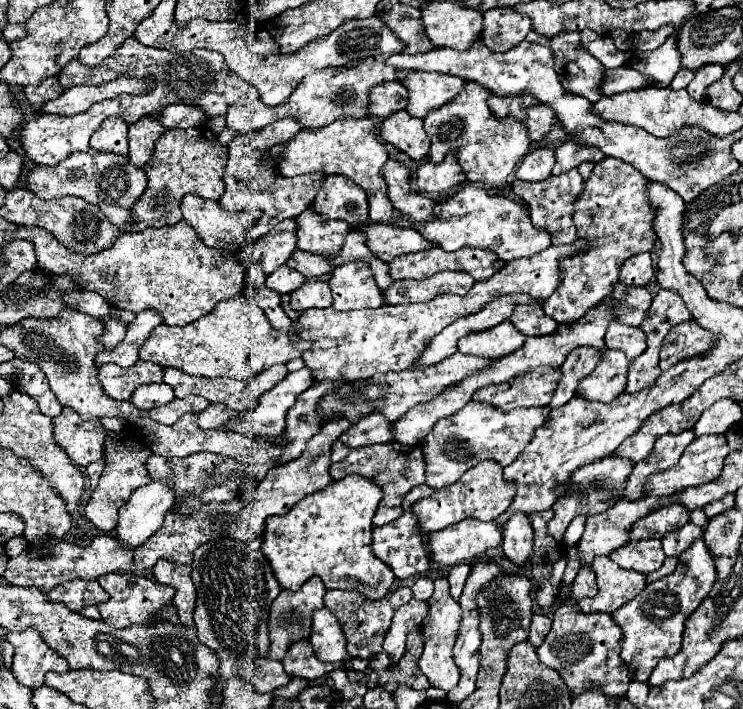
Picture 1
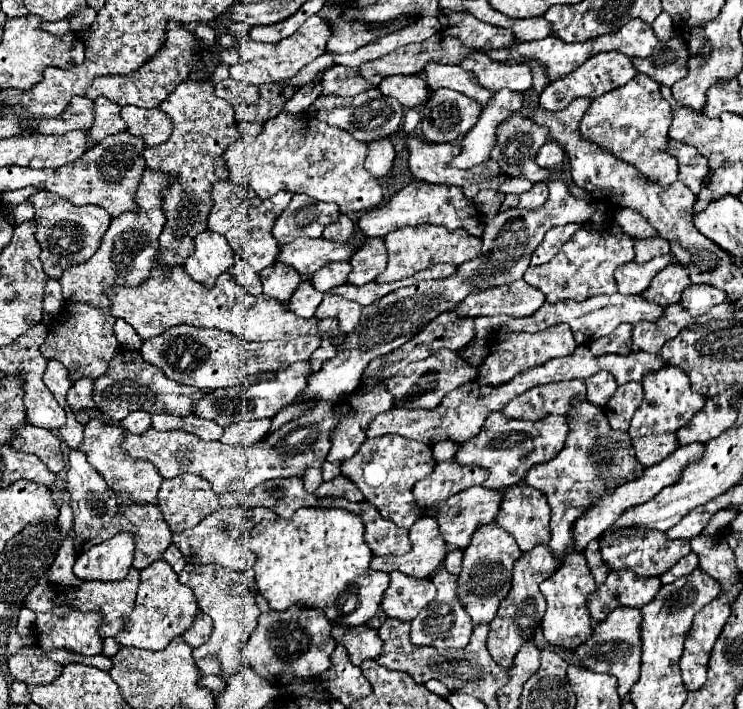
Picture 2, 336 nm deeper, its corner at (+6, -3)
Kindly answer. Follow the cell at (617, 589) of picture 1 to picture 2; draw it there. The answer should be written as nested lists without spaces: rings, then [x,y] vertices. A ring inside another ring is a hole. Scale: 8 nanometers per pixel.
[[[610,571],[606,581],[588,599],[590,617],[602,621],[616,607],[642,607],[654,599],[660,585],[658,577],[644,579],[632,571]]]

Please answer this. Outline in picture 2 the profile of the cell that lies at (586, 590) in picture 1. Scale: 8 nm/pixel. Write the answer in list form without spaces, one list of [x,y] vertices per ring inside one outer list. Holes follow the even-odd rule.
[[[648,529],[648,531],[640,533],[638,537],[624,537],[616,543],[610,543],[610,545],[604,543],[600,547],[600,553],[602,553],[602,559],[604,559],[604,563],[610,571],[630,569],[630,571],[634,571],[636,575],[642,575],[642,577],[656,577],[656,575],[668,571],[672,565],[676,565],[678,559],[688,555],[690,543],[686,539],[672,541],[672,539],[666,539],[666,535],[662,531]]]

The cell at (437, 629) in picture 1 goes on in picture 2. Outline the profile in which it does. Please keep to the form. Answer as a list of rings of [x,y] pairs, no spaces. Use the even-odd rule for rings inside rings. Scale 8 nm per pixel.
[[[440,569],[432,577],[432,583],[436,585],[436,599],[432,603],[428,603],[418,613],[418,617],[414,617],[410,621],[410,641],[414,645],[428,645],[434,649],[462,649],[470,641],[472,621],[456,597],[456,577],[450,575],[448,571]]]

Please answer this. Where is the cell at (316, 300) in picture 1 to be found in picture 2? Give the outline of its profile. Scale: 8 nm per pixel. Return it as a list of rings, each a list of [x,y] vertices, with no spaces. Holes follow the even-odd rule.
[[[300,283],[300,287],[294,291],[294,295],[288,301],[288,311],[300,315],[300,317],[312,317],[318,303],[322,301],[322,293],[314,291],[312,283]]]

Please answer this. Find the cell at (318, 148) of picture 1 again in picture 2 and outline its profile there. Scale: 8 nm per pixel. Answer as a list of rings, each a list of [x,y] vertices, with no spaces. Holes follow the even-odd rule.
[[[278,115],[270,119],[264,125],[264,131],[258,137],[240,137],[236,143],[232,143],[224,151],[224,161],[230,173],[230,181],[238,185],[252,187],[260,199],[268,199],[276,195],[278,191],[290,191],[290,193],[306,193],[314,199],[336,203],[340,207],[340,213],[356,215],[358,211],[372,211],[374,207],[380,207],[384,203],[384,189],[378,183],[376,177],[372,177],[364,169],[364,159],[368,153],[368,145],[362,141],[356,141],[346,131],[338,127],[330,127],[318,119],[312,117],[298,117],[292,119],[290,115]]]

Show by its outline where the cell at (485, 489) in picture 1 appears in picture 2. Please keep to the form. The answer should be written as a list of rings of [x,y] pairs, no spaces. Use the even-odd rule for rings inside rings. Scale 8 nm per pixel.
[[[444,461],[434,467],[434,473],[414,485],[416,503],[424,509],[430,509],[450,495],[460,493],[462,489],[482,485],[486,481],[486,469],[474,465],[458,465],[456,461]]]

